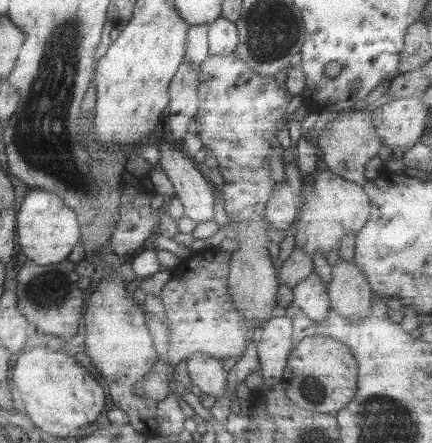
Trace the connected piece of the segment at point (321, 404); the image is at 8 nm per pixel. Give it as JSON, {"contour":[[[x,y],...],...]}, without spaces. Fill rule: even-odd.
{"contour":[[[323,335],[307,336],[290,349],[280,384],[297,408],[334,416],[355,394],[356,369],[353,355],[340,341]]]}

